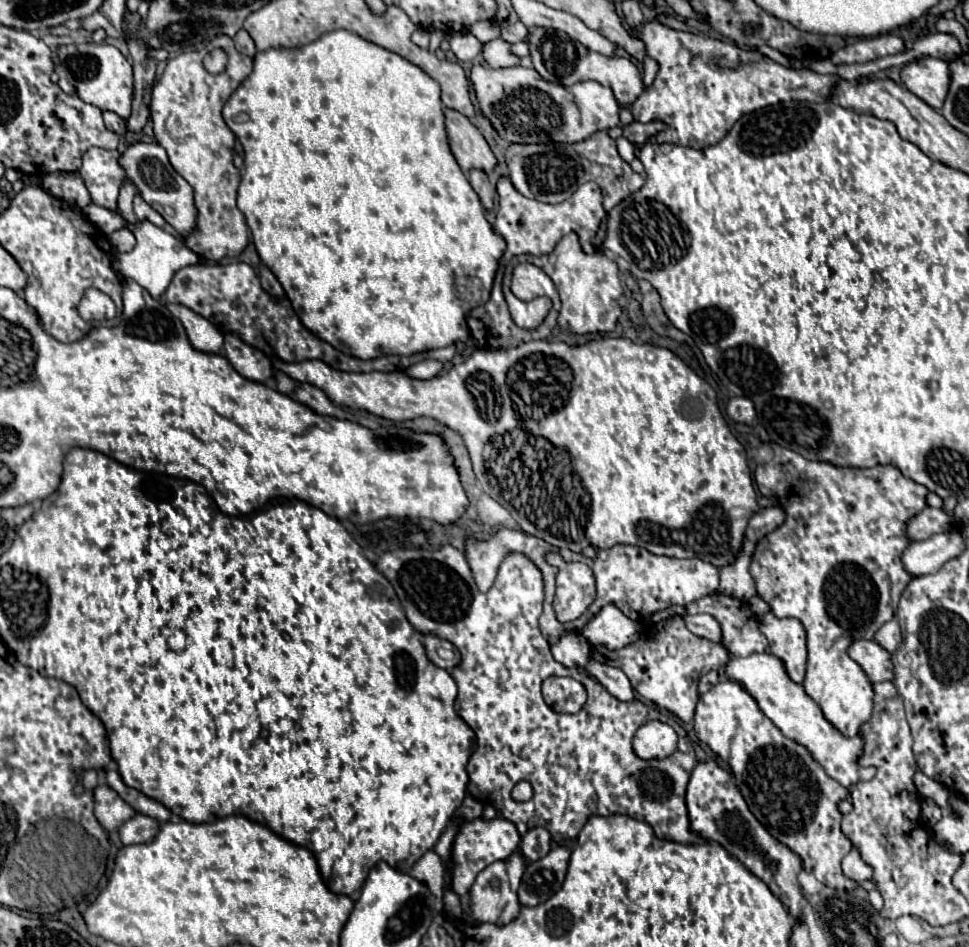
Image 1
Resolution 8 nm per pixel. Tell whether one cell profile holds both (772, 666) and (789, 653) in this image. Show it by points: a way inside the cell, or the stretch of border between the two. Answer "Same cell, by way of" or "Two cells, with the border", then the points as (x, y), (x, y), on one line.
Two cells, with the border (769, 651), (785, 663), (789, 678), (793, 682), (803, 683)

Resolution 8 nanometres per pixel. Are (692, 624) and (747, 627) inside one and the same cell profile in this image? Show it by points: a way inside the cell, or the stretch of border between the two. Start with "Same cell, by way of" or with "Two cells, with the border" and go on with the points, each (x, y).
Two cells, with the border (686, 613), (690, 615), (705, 613), (713, 616), (721, 625), (724, 645)

